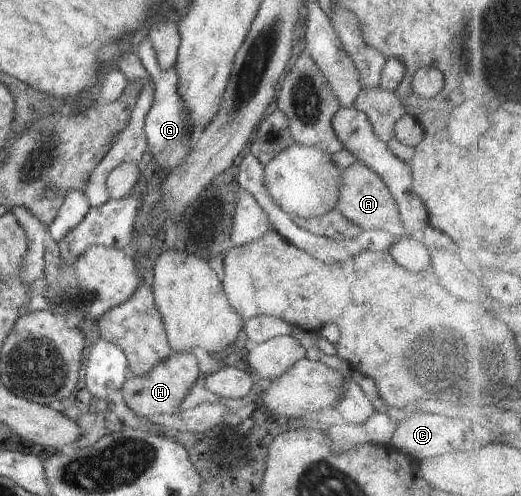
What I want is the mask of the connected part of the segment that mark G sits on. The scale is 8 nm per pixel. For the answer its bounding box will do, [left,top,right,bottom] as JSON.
[135,38,192,171]

